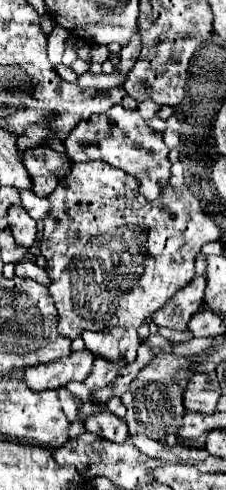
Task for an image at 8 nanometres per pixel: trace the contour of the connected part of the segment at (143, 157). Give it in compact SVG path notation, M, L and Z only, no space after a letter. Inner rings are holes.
M114 105L106 113L92 115L88 121L80 121L80 125L76 125L76 129L72 129L72 133L66 137L64 145L74 163L100 159L136 177L140 181L140 191L148 201L158 199L162 185L166 185L170 179L172 165L168 161L168 149L162 141L162 133L148 127L138 113L124 111L122 105Z

